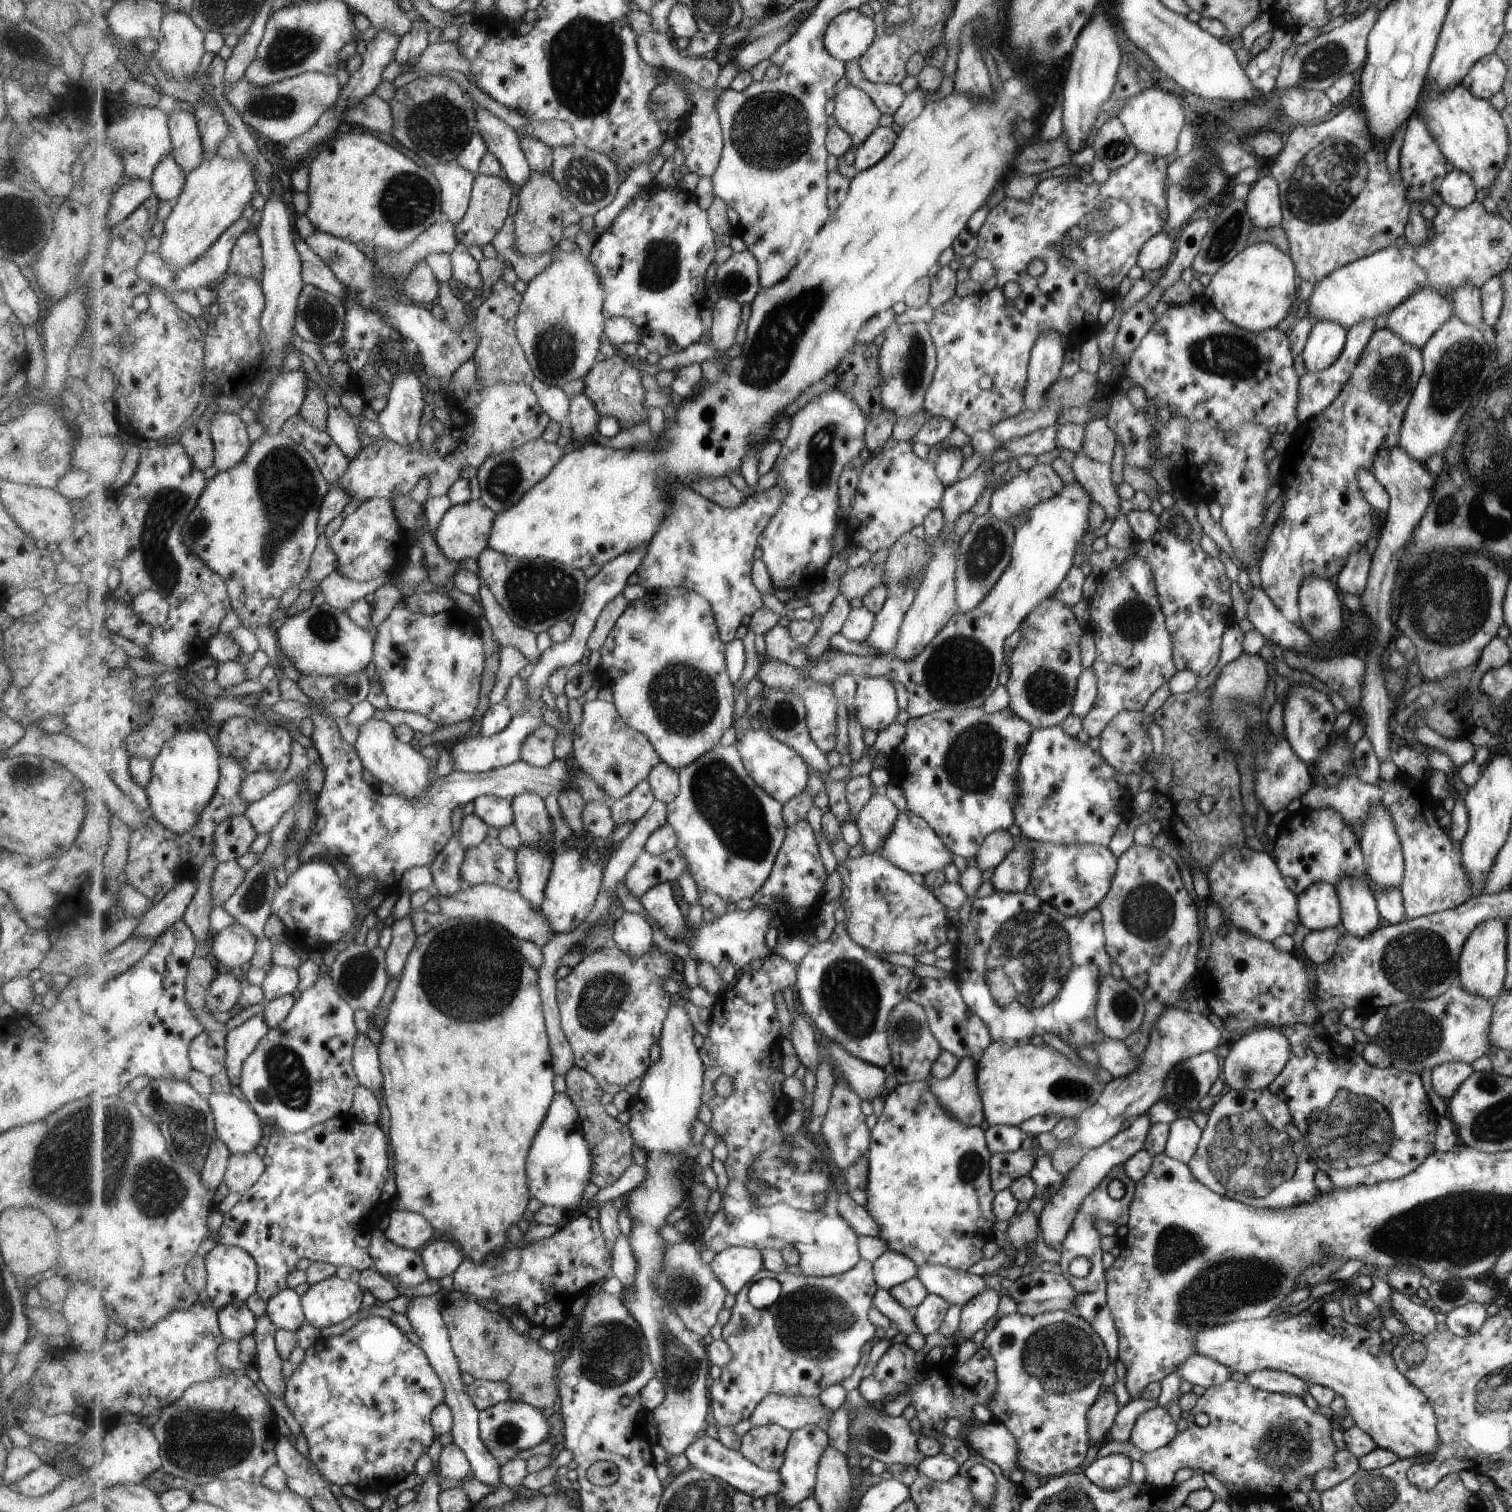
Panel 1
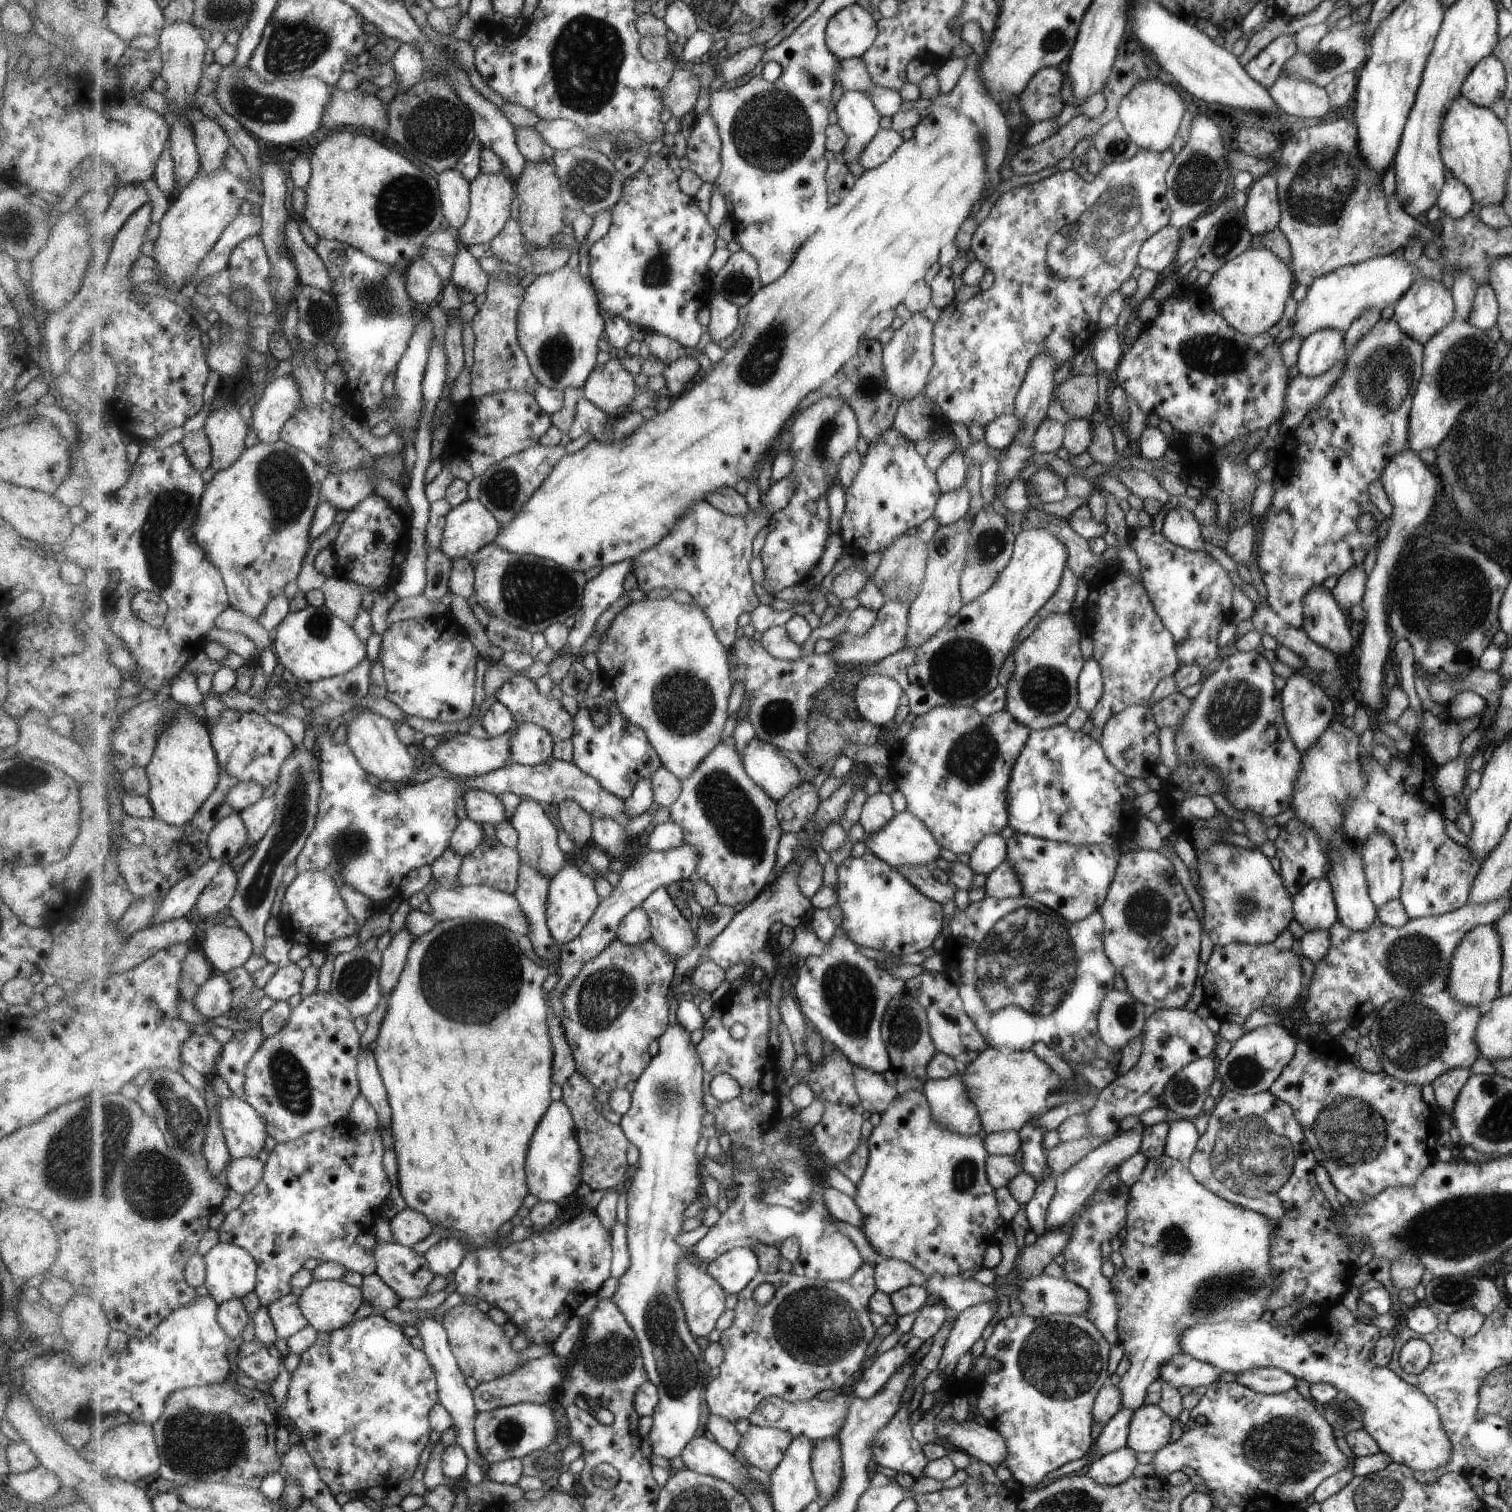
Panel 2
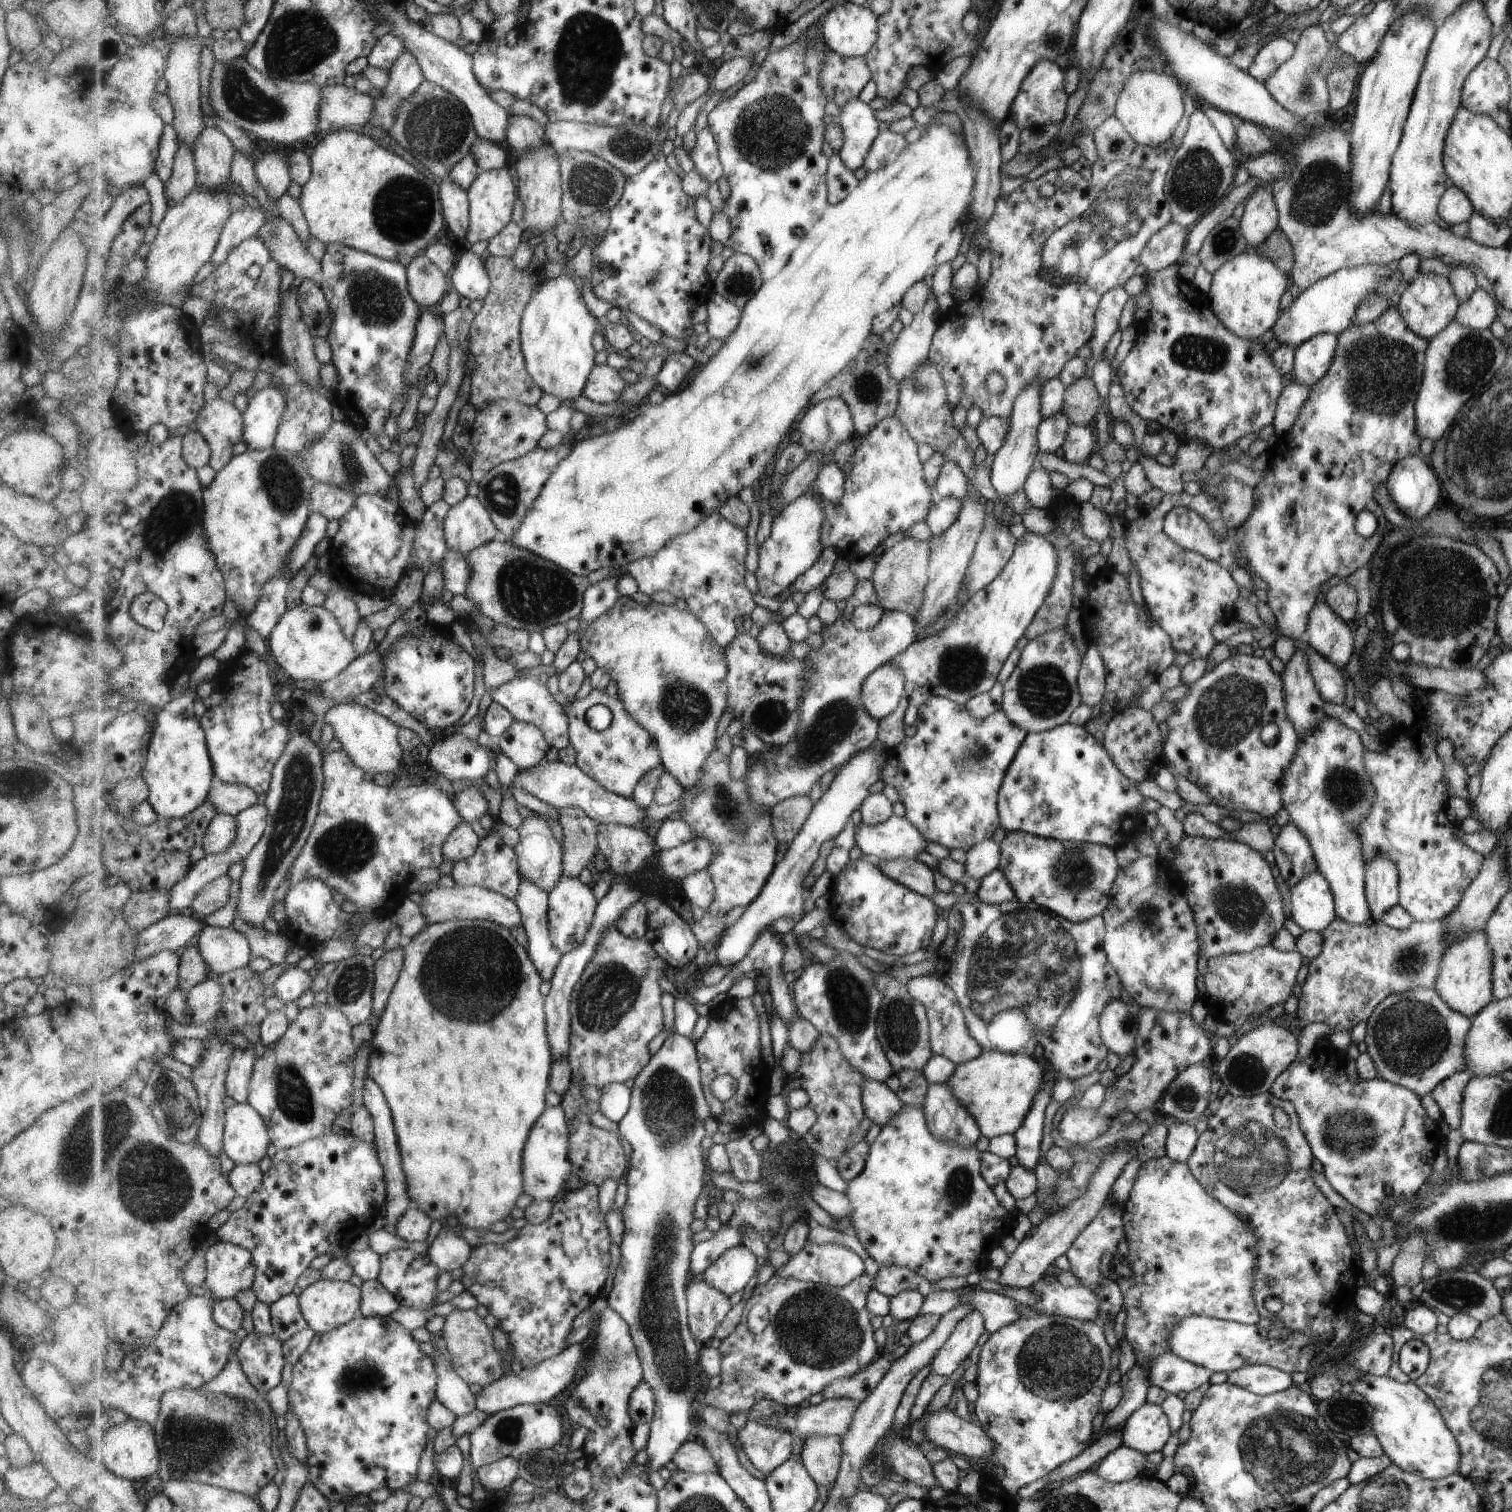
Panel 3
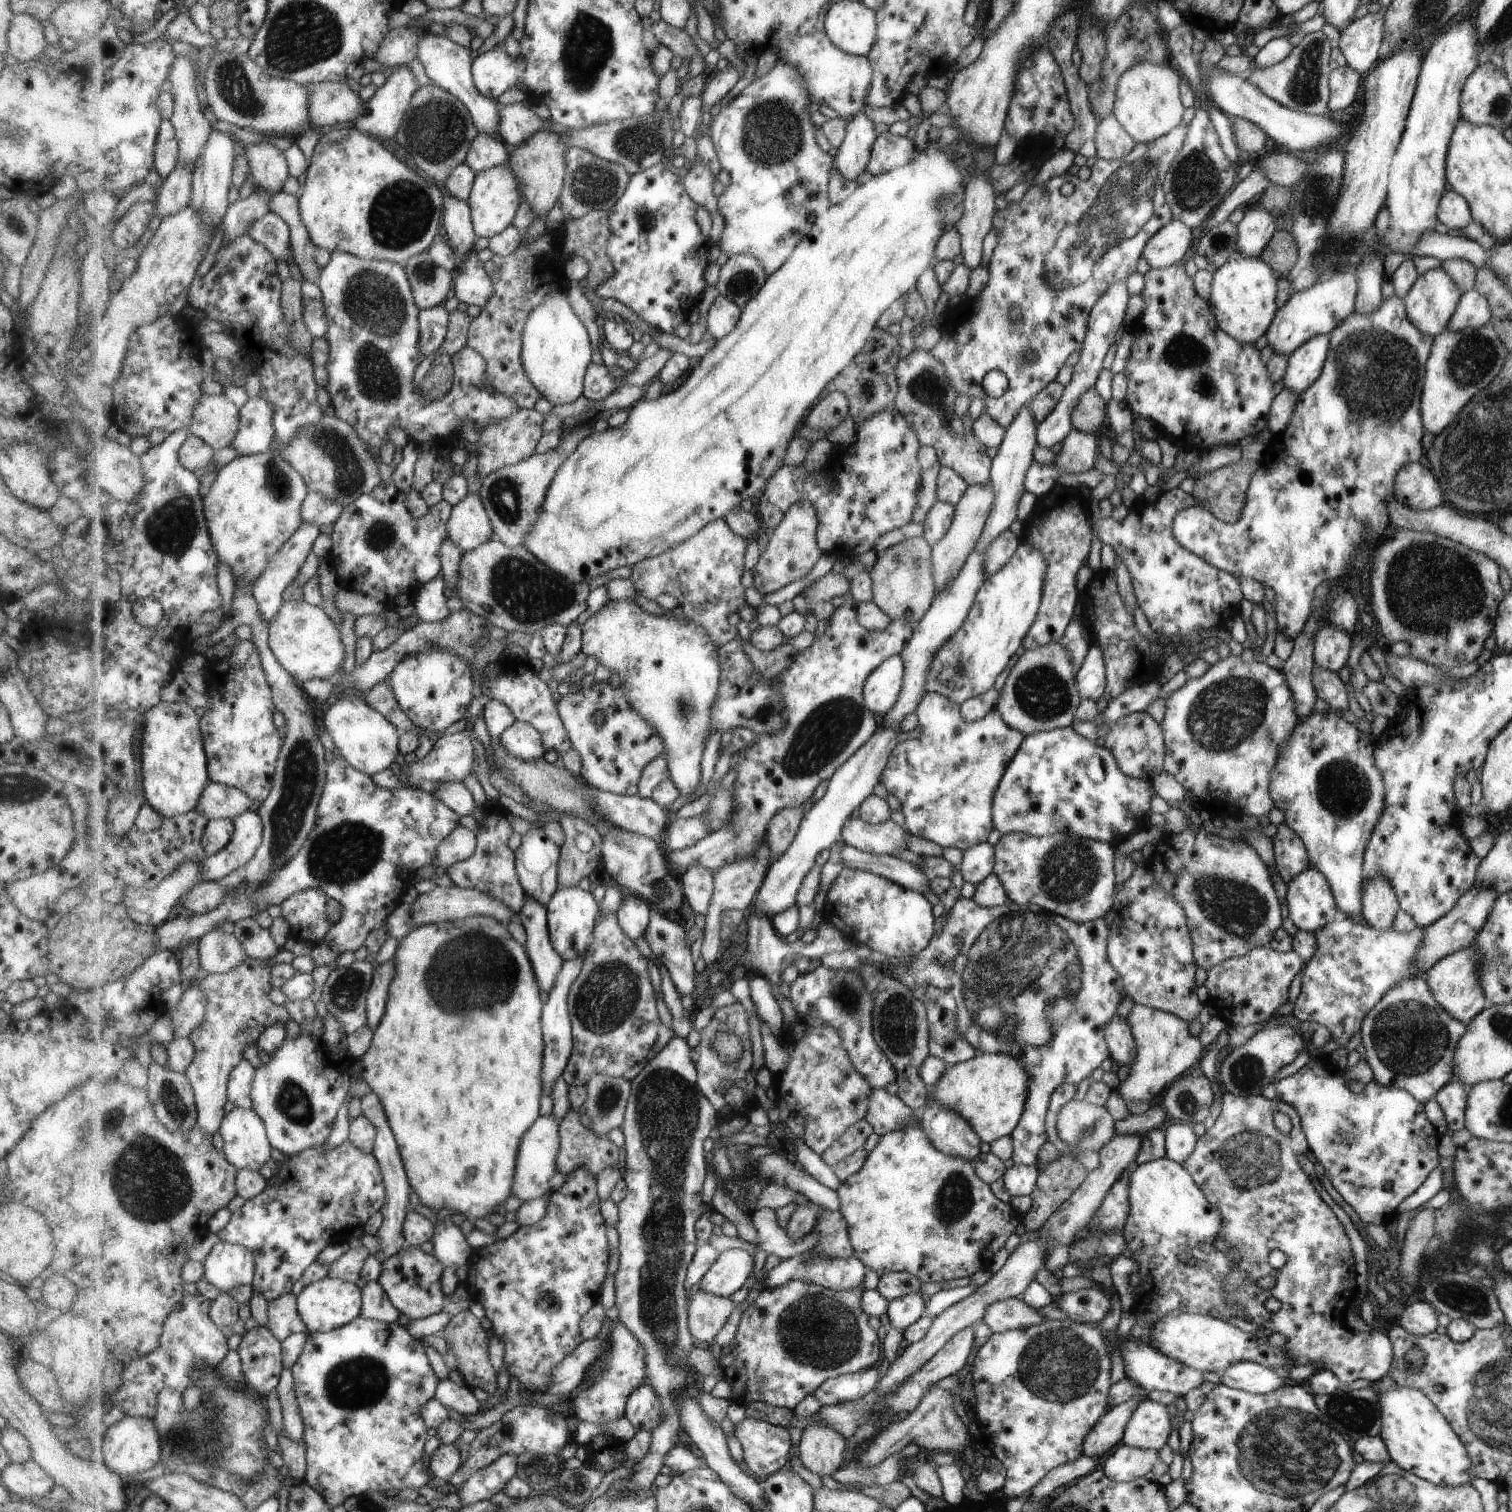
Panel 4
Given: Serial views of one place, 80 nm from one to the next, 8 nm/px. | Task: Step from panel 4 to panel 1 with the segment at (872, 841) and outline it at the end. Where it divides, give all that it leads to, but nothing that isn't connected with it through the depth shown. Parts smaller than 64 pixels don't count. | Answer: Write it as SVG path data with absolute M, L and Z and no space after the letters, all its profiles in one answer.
M903 808L900 816L897 817L892 833L889 834L884 848L880 850L879 854L896 864L897 868L908 872L915 878L932 870L942 870L943 866L951 863L951 852L936 831L919 815L909 812L906 808Z

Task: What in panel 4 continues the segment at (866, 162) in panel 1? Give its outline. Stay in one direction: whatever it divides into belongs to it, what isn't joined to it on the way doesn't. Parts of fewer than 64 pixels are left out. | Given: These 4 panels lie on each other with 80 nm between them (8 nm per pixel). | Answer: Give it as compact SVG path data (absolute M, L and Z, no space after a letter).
M893 129L881 134L875 142L867 171L873 176L885 174L909 160L914 145L905 136L896 136Z

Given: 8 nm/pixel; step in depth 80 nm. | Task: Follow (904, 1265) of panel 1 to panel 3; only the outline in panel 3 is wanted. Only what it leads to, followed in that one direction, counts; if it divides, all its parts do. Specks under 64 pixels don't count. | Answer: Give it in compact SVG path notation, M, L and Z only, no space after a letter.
M895 1265L880 1268L874 1282L877 1290L891 1298L903 1291L917 1291L925 1298L935 1290L934 1284L922 1276L912 1273L907 1267Z

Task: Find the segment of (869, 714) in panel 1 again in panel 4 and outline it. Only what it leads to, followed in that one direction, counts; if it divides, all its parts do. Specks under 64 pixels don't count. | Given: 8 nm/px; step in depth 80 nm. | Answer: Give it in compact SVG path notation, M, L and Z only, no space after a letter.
M899 655L883 662L871 676L864 688L866 706L882 718L893 710L897 694L901 692L904 680L904 663Z

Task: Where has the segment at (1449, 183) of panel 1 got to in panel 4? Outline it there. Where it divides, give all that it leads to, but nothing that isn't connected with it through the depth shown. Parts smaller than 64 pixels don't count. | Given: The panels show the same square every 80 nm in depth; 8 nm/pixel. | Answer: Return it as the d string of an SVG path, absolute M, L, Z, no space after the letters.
M1452 189L1447 190L1440 199L1436 220L1445 225L1447 229L1462 231L1471 219L1469 206L1461 194Z

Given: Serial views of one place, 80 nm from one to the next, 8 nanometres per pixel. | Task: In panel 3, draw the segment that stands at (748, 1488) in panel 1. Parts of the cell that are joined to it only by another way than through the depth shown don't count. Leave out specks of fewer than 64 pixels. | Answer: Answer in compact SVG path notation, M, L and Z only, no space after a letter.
M697 1438L677 1450L672 1467L689 1473L719 1473L713 1456Z

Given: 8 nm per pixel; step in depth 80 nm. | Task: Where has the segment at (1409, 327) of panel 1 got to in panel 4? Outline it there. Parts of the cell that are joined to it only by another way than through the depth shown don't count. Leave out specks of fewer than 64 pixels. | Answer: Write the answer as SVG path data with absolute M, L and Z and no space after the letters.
M1433 268L1424 274L1420 274L1411 285L1407 294L1401 298L1405 307L1405 318L1416 330L1425 336L1436 337L1448 325L1449 318L1455 313L1456 306L1459 304L1460 290L1452 282L1448 274L1440 268Z

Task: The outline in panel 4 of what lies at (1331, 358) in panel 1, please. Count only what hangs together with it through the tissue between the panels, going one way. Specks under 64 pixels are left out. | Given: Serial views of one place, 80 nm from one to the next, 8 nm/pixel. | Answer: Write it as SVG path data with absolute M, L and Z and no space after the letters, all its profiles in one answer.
M1329 334L1309 338L1287 357L1287 366L1280 379L1283 387L1299 395L1320 377L1325 358L1328 357Z

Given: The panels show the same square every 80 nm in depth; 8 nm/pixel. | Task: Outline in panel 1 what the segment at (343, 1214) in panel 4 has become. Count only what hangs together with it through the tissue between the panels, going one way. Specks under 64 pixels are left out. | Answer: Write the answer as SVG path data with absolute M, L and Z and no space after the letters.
M341 1115L297 1134L271 1132L266 1150L264 1161L267 1170L261 1175L257 1184L241 1194L239 1202L227 1213L223 1214L222 1225L217 1231L217 1244L223 1243L244 1248L249 1251L249 1254L253 1255L253 1258L256 1258L260 1270L257 1292L263 1297L263 1300L268 1301L289 1287L288 1274L297 1268L297 1262L301 1258L307 1258L311 1262L320 1261L321 1263L331 1263L337 1266L349 1265L360 1272L375 1268L376 1262L369 1249L357 1246L355 1238L361 1233L370 1232L383 1216L389 1215L392 1198L398 1192L396 1174L389 1174L389 1156L387 1156L389 1152L387 1152L387 1136L385 1136L385 1132L376 1123L361 1123L351 1120L349 1116Z

